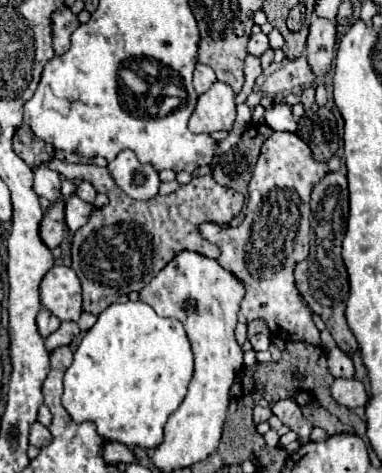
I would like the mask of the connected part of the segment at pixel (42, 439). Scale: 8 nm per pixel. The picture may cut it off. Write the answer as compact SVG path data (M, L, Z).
M34 422L32 424L32 430L30 430L30 444L36 446L36 448L44 448L52 442L52 434L46 426L42 426L40 422Z

